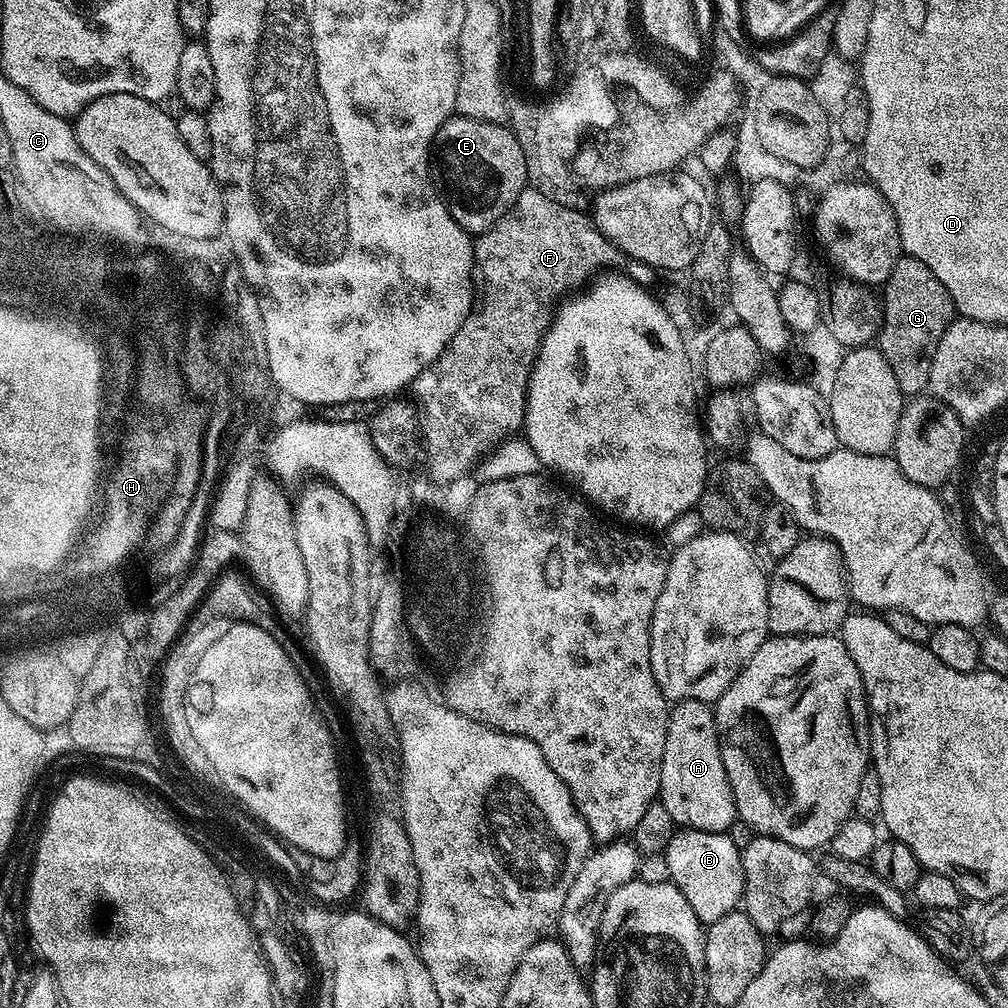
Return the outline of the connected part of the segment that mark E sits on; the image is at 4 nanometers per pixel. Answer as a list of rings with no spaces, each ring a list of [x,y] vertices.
[[[459,114],[438,130],[434,172],[450,214],[469,234],[494,227],[512,209],[528,183],[526,157],[512,130],[503,124],[476,121]]]

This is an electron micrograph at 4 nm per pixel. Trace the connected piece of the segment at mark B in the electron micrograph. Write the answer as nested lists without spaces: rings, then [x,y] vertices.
[[[680,828],[670,838],[663,851],[670,862],[671,883],[690,902],[690,910],[707,926],[718,922],[726,914],[737,911],[744,894],[744,871],[740,857],[742,850],[723,832],[707,832]]]

